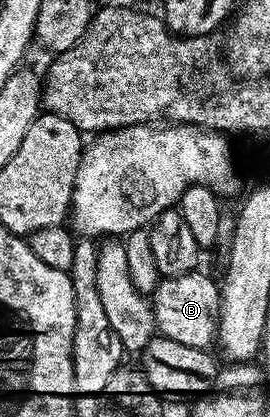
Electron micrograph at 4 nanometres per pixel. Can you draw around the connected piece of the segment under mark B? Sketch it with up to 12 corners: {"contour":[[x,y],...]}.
{"contour":[[203,271],[165,277],[150,294],[155,328],[210,350],[220,286]]}

